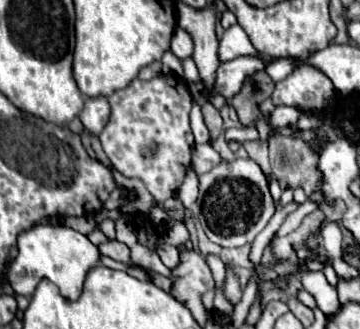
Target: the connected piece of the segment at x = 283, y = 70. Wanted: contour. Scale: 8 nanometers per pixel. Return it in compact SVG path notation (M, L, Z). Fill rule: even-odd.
M277 59L275 63L271 63L271 67L267 67L267 73L271 75L271 79L277 83L277 81L283 81L289 73L293 71L291 63L283 63L283 59Z

